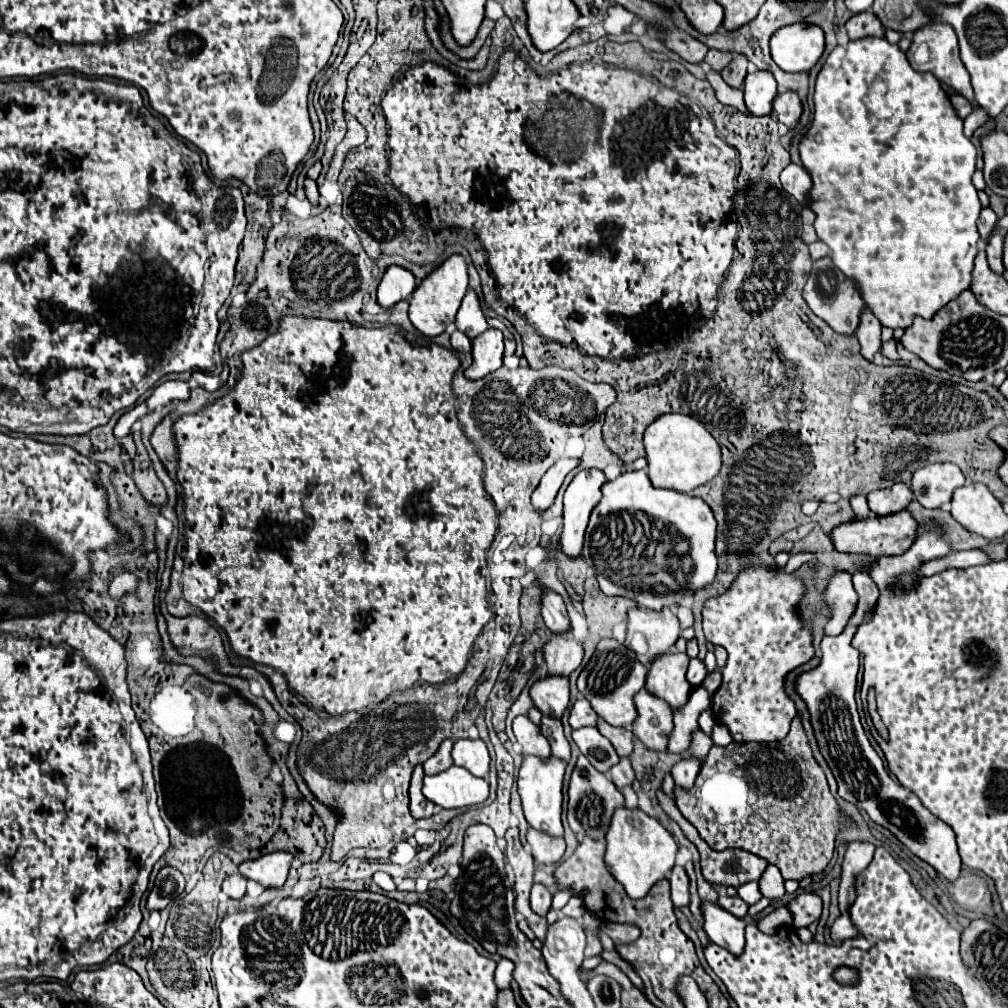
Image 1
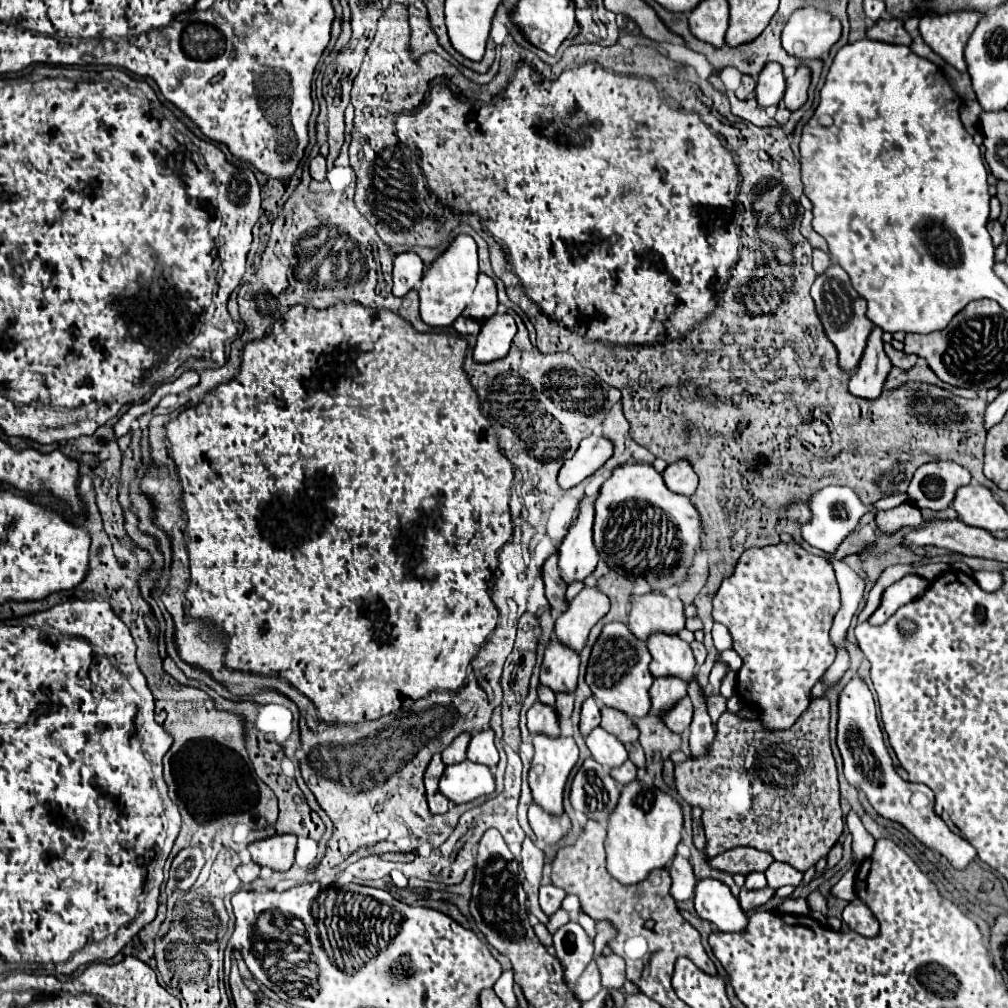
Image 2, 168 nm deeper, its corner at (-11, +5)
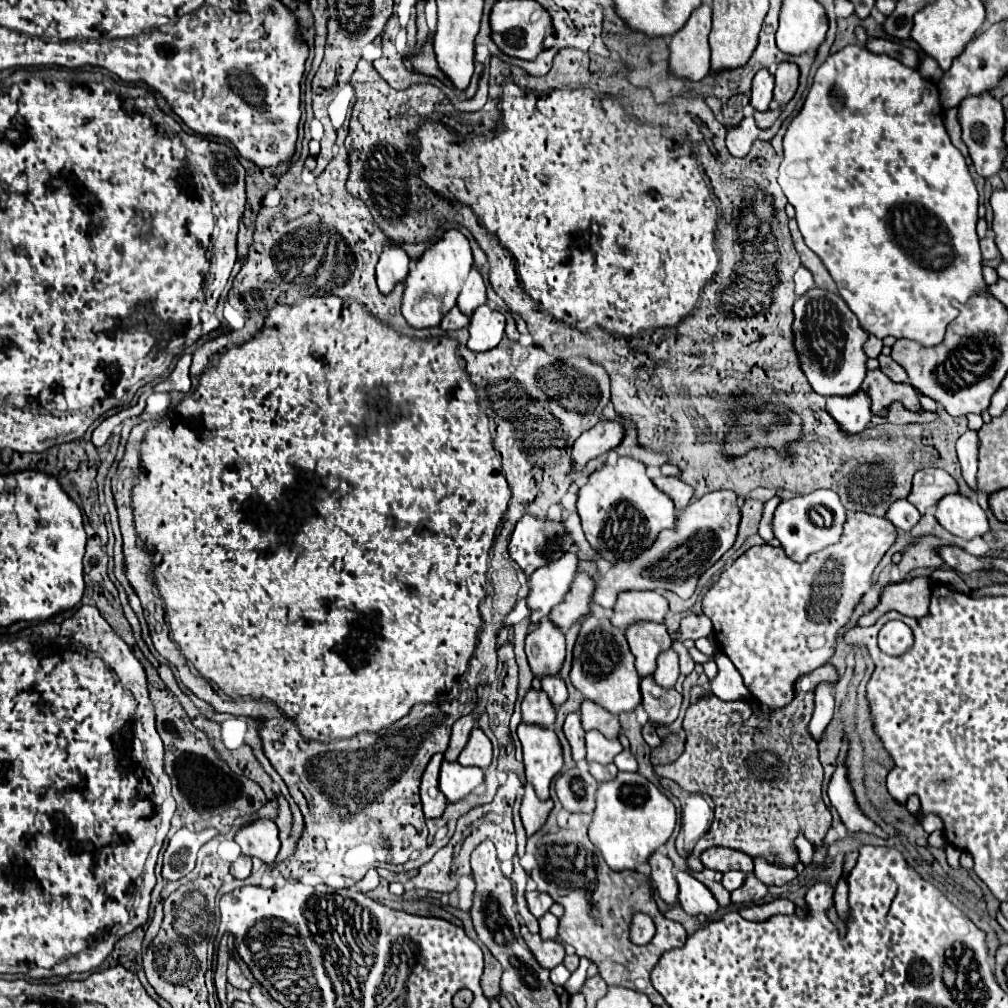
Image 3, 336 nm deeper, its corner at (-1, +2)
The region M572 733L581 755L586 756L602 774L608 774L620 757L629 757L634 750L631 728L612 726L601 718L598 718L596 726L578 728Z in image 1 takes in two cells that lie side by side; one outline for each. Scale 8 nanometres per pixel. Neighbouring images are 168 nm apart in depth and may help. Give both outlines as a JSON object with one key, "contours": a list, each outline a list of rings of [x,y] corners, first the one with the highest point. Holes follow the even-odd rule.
{"contours":[[[[598,718],[597,730],[605,736],[617,751],[619,757],[629,757],[634,750],[634,735],[632,729],[612,726],[605,720]]],[[[596,726],[578,728],[572,733],[573,742],[578,746],[581,755],[586,756],[598,772],[608,774],[609,769],[619,762],[616,749],[599,733]]]]}

